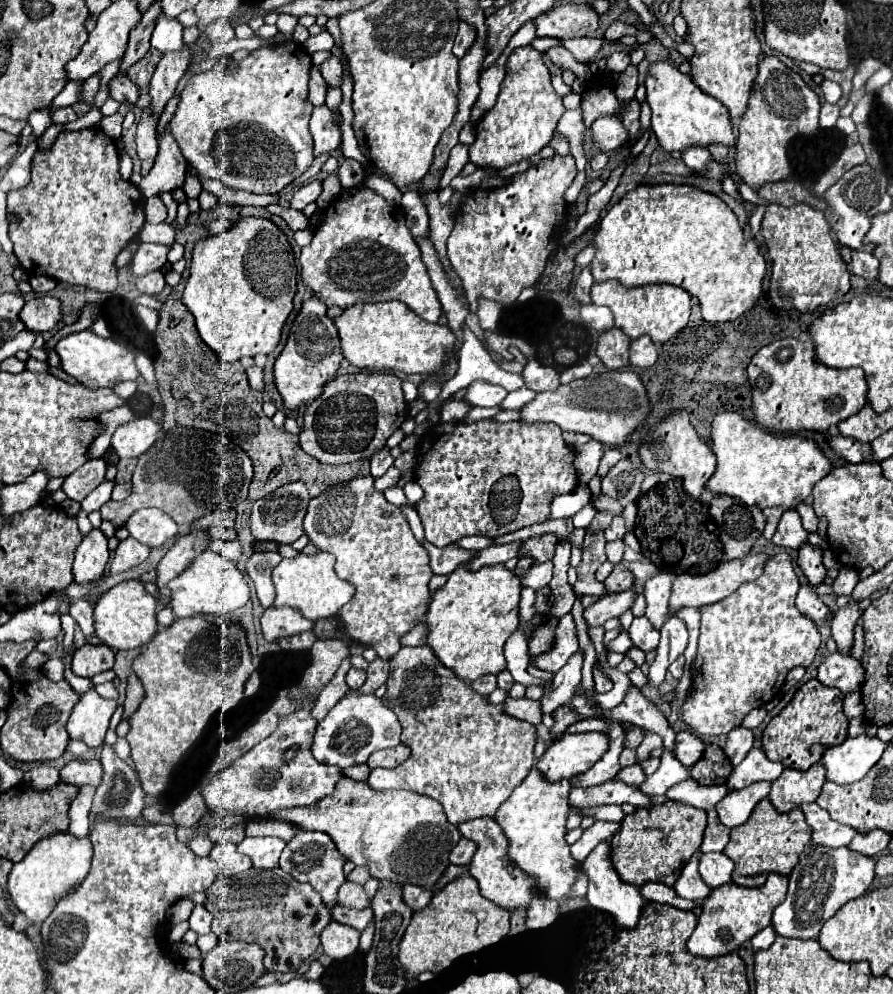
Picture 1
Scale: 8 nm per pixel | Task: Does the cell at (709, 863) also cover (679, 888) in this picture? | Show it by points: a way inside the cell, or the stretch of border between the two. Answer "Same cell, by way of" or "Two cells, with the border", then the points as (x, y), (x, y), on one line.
Two cells, with the border (703, 853), (697, 861), (697, 871), (703, 883), (708, 888), (711, 888), (711, 890)

